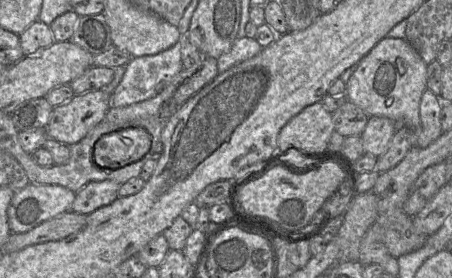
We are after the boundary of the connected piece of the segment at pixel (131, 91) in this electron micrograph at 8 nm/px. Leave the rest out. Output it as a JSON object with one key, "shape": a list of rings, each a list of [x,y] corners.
{"shape":[[[183,36],[174,46],[157,55],[132,58],[126,65],[121,82],[111,95],[111,107],[129,106],[152,99],[161,93],[172,79],[184,70],[181,49],[186,40],[188,40],[187,37]]]}

